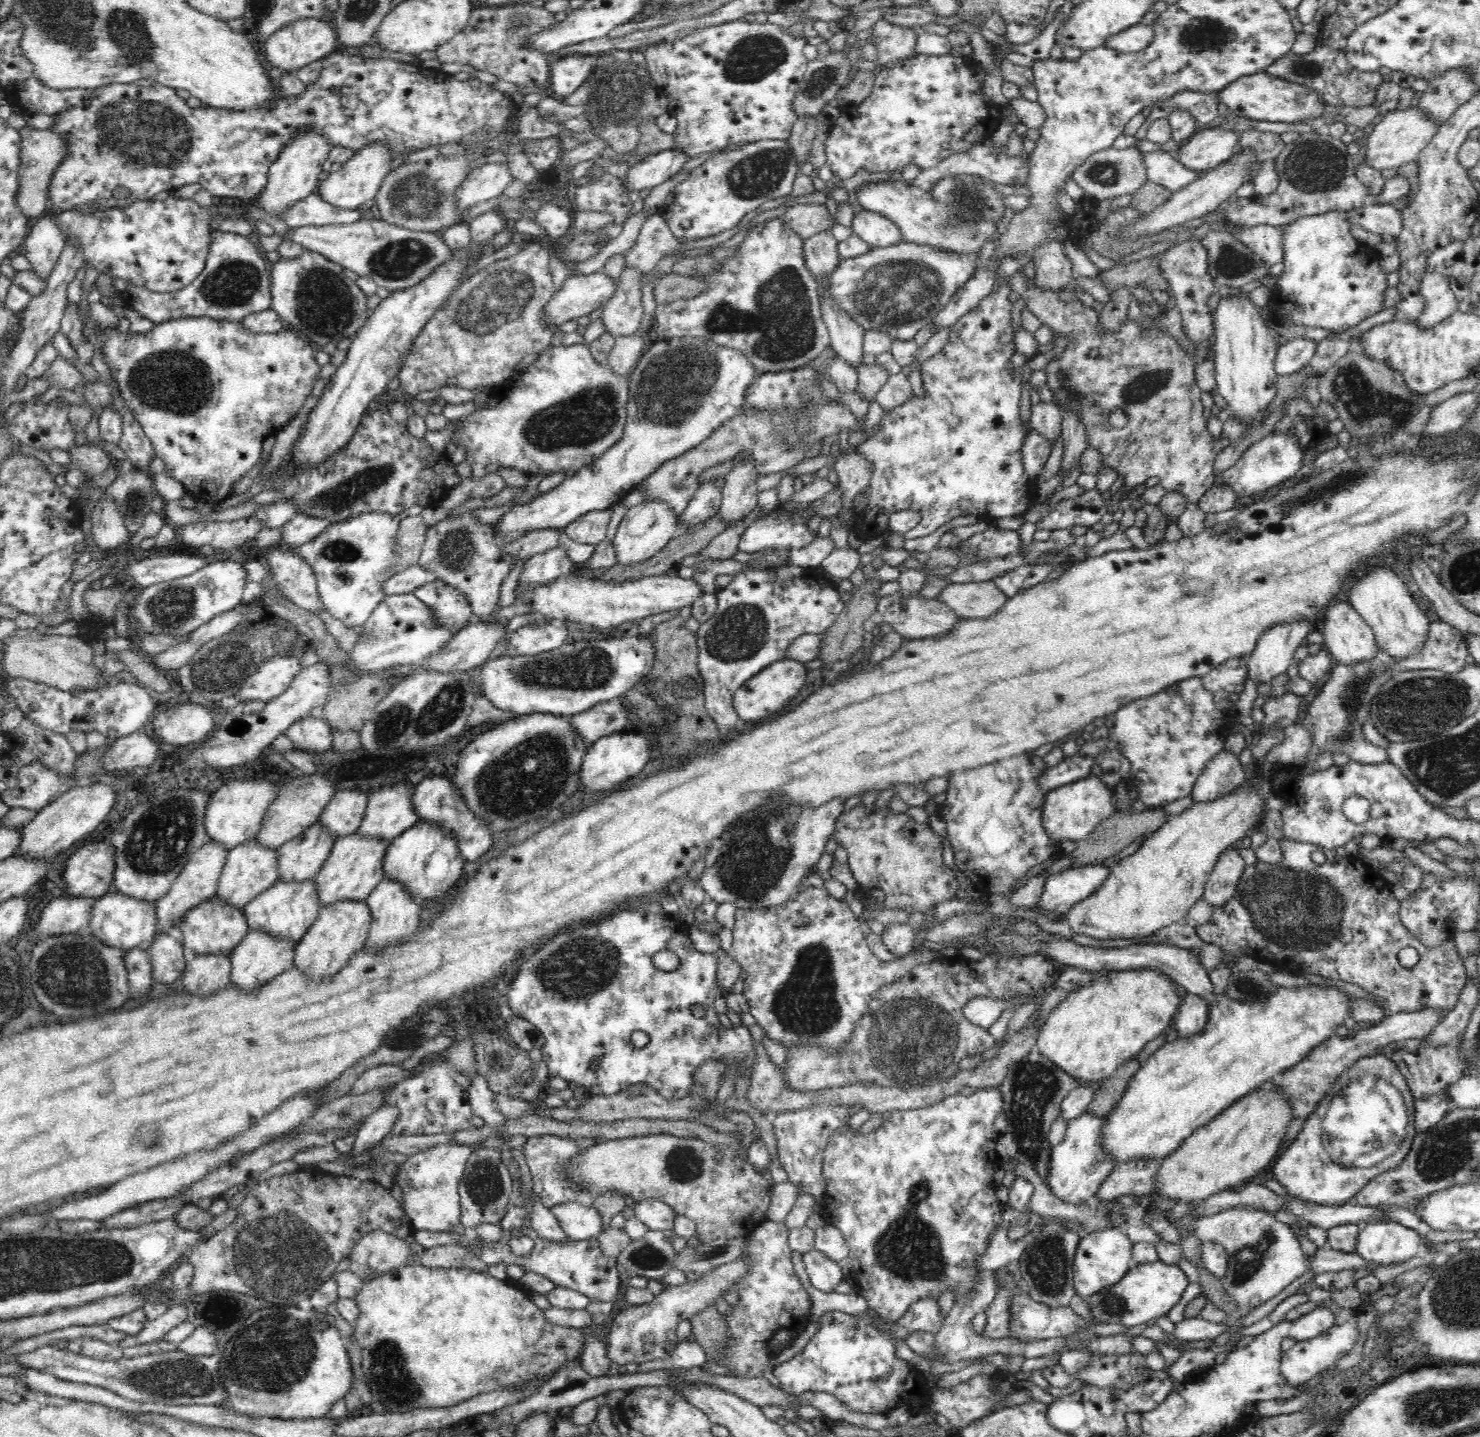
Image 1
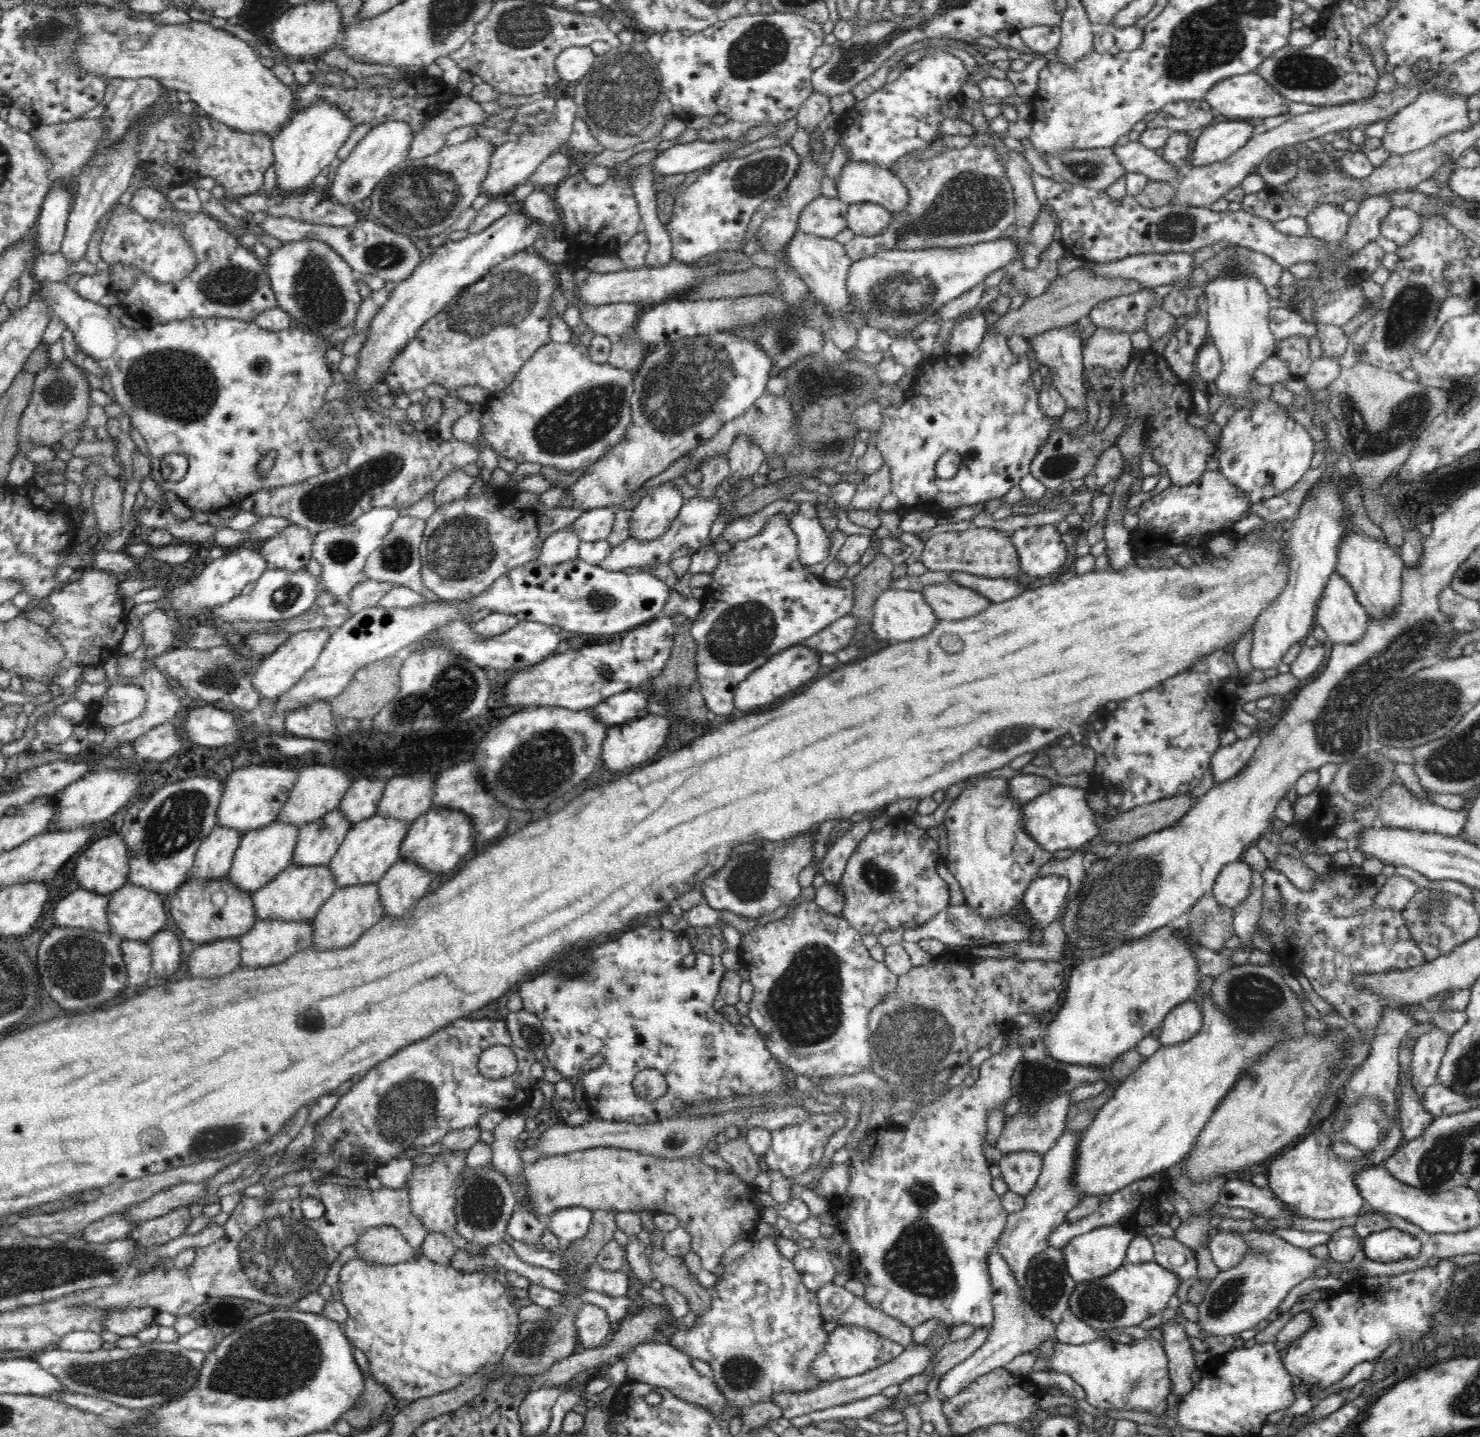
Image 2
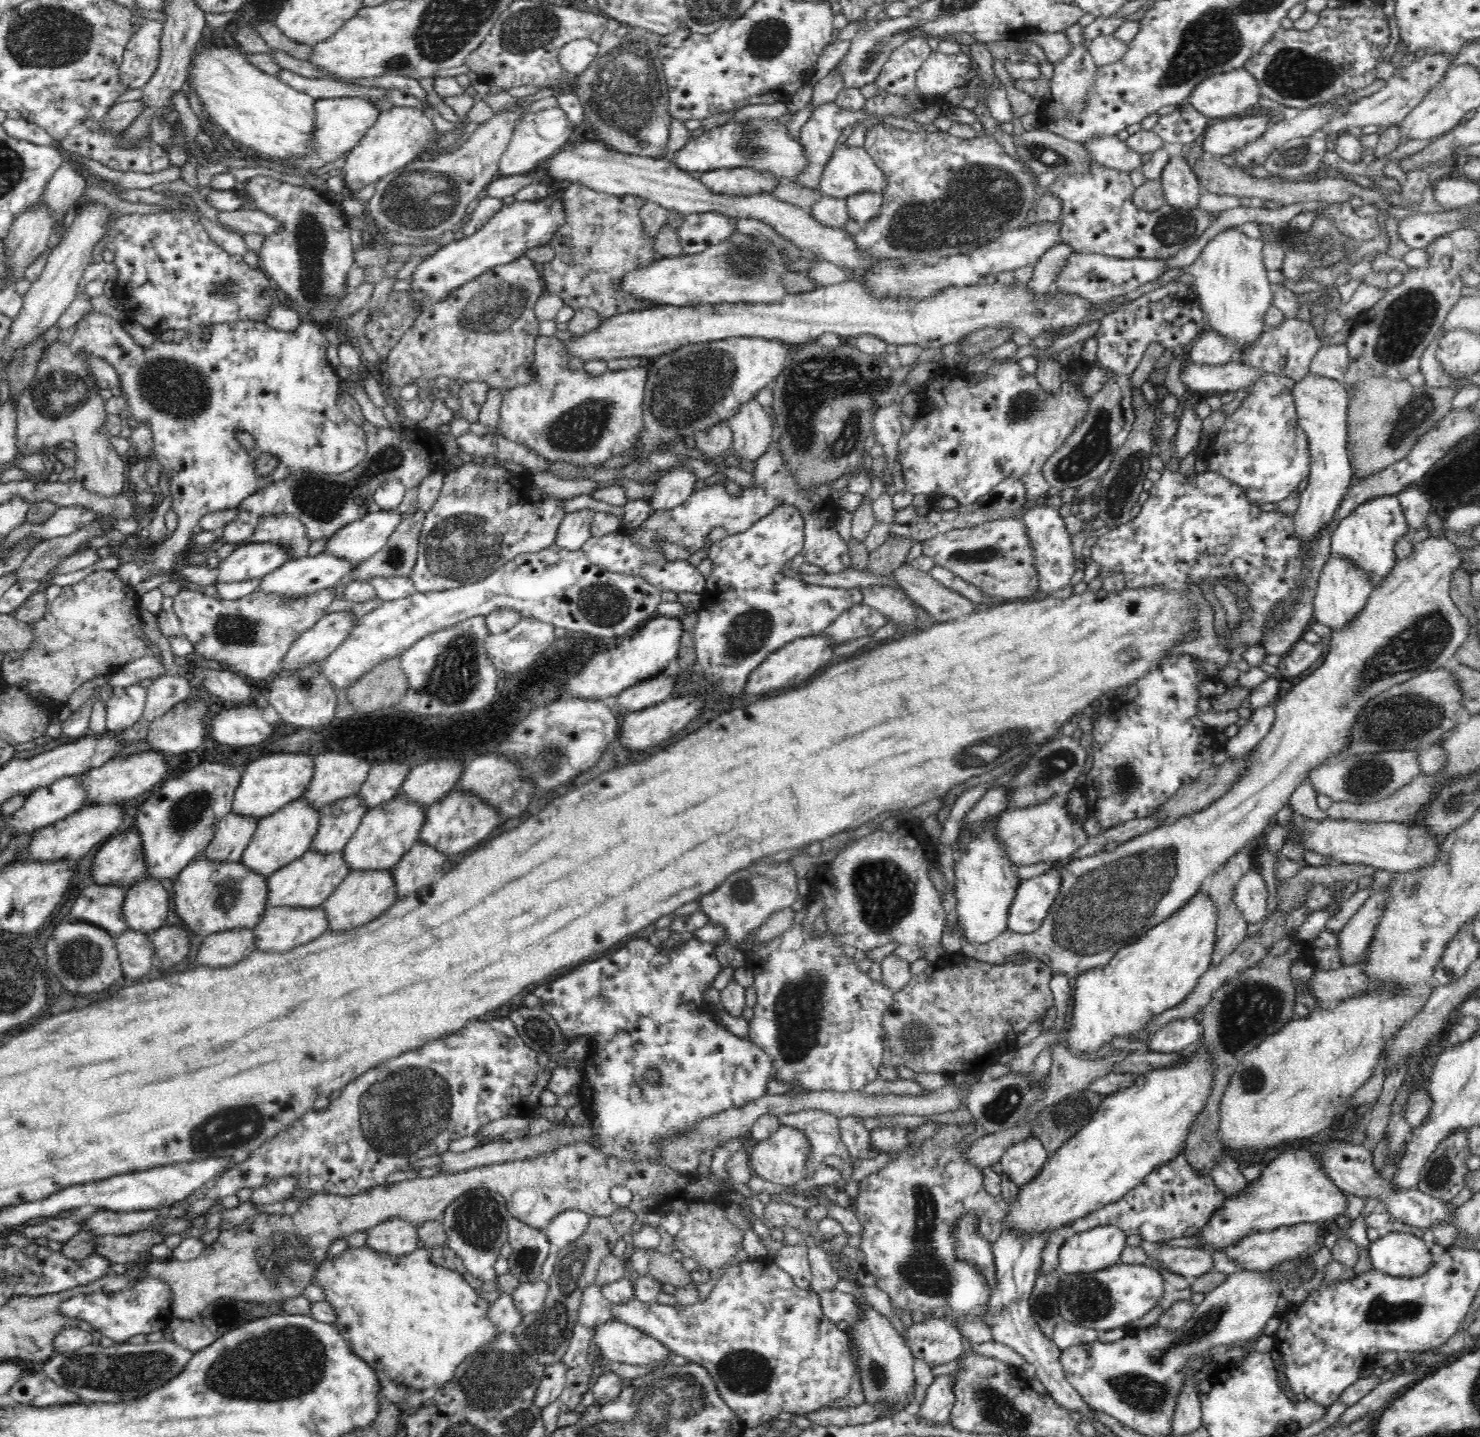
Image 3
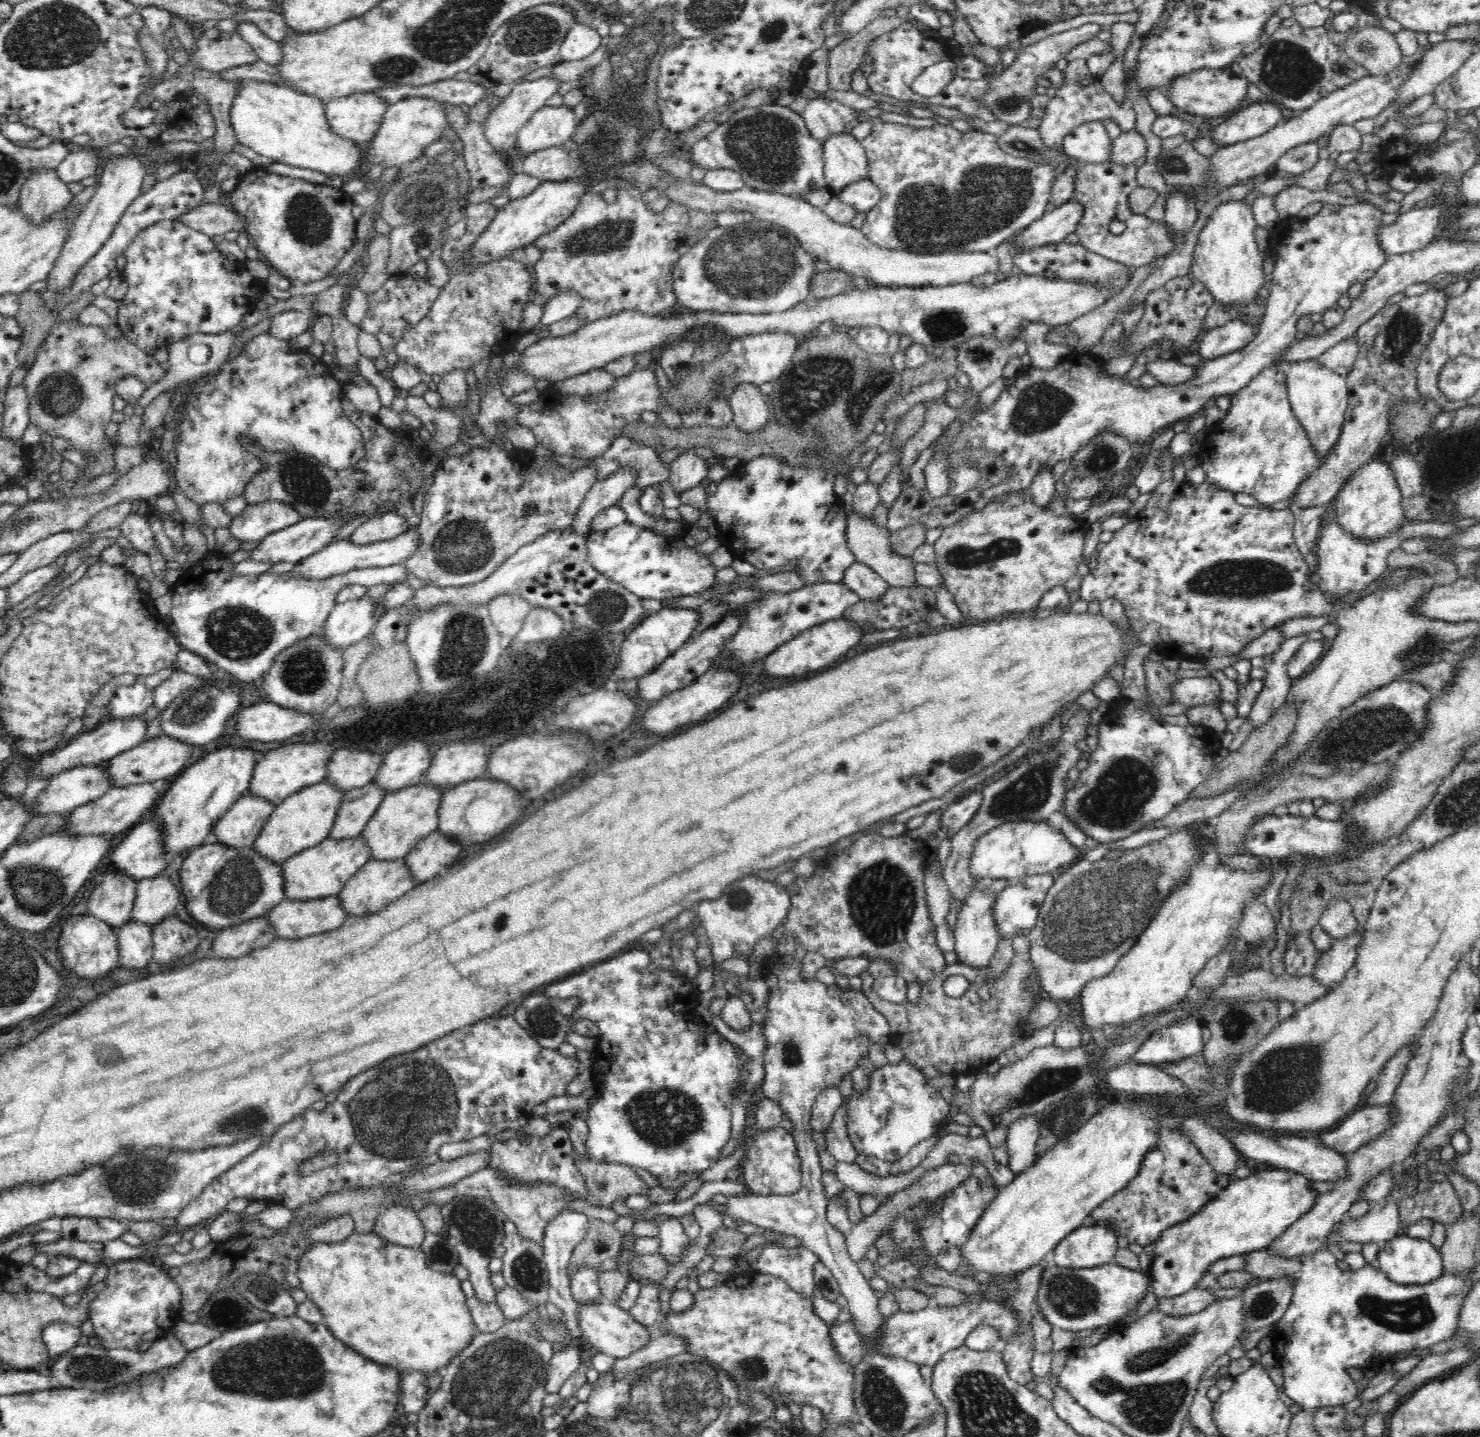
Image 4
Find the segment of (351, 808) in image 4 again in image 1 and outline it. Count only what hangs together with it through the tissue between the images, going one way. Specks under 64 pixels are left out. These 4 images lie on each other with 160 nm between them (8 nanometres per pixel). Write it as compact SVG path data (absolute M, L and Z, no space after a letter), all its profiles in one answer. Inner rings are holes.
M320 822L306 828L300 836L296 836L278 848L278 879L299 883L314 879L330 856L336 839L336 836L332 835L326 827L322 827Z

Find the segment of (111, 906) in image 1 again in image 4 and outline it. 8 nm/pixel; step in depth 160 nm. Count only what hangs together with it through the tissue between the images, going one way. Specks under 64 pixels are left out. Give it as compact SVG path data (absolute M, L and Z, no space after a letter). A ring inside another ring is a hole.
M153 876L137 881L136 898L132 908L132 918L153 926L172 915L179 903L180 890L170 877Z

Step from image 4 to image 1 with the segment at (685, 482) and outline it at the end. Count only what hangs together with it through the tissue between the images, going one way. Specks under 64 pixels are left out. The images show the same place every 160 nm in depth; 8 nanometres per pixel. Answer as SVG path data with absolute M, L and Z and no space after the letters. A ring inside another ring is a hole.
M645 500L630 507L618 527L616 537L613 538L618 563L635 565L652 558L654 553L660 552L661 548L675 538L678 524L678 516L672 511L672 507L660 500Z

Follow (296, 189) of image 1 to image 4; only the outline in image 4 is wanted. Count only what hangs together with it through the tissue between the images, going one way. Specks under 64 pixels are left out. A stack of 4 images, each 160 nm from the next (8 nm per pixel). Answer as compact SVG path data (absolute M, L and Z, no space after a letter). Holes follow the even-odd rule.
M358 92L327 100L325 112L334 134L366 147L380 129L388 106L376 93Z

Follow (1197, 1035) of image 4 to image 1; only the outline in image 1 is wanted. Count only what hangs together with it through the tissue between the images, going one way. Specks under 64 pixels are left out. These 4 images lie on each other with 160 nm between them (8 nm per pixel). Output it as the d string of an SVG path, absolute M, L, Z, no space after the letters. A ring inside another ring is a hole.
M1189 994L1181 1000L1173 1020L1179 1040L1185 1040L1203 1030L1210 1016L1208 1010L1210 1005L1198 996Z

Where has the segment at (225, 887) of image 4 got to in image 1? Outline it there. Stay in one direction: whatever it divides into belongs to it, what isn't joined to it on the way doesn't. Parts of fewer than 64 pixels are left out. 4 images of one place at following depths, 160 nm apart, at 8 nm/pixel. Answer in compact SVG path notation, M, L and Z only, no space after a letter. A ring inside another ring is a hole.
M210 896L208 900L203 900L182 916L178 924L184 935L184 947L191 950L196 955L202 954L227 954L230 956L232 950L242 942L249 930L246 915L240 907L230 905L228 901Z

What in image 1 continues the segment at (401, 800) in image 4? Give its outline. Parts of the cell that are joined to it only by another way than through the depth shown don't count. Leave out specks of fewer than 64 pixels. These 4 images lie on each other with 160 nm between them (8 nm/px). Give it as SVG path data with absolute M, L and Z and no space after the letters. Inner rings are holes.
M360 833L339 836L334 842L330 856L314 878L320 908L341 900L365 901L384 878L382 862L386 848L388 843L380 837L366 837Z

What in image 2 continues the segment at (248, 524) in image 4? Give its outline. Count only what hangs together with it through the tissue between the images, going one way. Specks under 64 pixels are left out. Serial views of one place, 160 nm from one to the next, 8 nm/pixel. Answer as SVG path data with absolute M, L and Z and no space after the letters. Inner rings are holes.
M292 524L280 534L258 543L262 558L266 559L268 569L299 571L306 569L312 558L314 536L302 526Z

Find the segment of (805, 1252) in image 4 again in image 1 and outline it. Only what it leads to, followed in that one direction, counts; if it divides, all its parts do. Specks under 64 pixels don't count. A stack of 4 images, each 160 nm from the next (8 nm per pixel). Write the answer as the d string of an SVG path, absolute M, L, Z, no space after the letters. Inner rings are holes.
M816 1249L803 1255L802 1266L807 1272L811 1284L821 1291L832 1292L843 1280L842 1269L838 1263Z

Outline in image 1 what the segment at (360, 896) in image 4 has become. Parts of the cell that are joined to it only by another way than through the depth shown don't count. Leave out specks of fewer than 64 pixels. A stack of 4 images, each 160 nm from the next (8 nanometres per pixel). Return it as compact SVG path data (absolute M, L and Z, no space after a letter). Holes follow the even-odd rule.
M341 900L327 904L319 910L318 918L300 939L295 951L295 964L303 974L320 982L322 976L334 976L344 968L354 952L362 949L369 938L372 911L366 901Z

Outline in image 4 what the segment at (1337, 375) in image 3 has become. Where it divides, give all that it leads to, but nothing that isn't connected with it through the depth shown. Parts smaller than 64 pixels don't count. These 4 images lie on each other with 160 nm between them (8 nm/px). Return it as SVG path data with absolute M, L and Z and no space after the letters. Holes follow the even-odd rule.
M1352 335L1350 338L1335 344L1317 359L1324 368L1346 377L1356 362L1358 352L1358 341L1356 341L1355 335Z

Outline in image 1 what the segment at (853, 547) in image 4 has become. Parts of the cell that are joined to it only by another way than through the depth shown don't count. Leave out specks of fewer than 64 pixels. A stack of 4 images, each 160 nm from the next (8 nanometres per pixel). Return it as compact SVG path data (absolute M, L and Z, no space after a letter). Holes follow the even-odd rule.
M991 580L942 585L938 601L961 619L981 619L1000 610L1008 597Z

